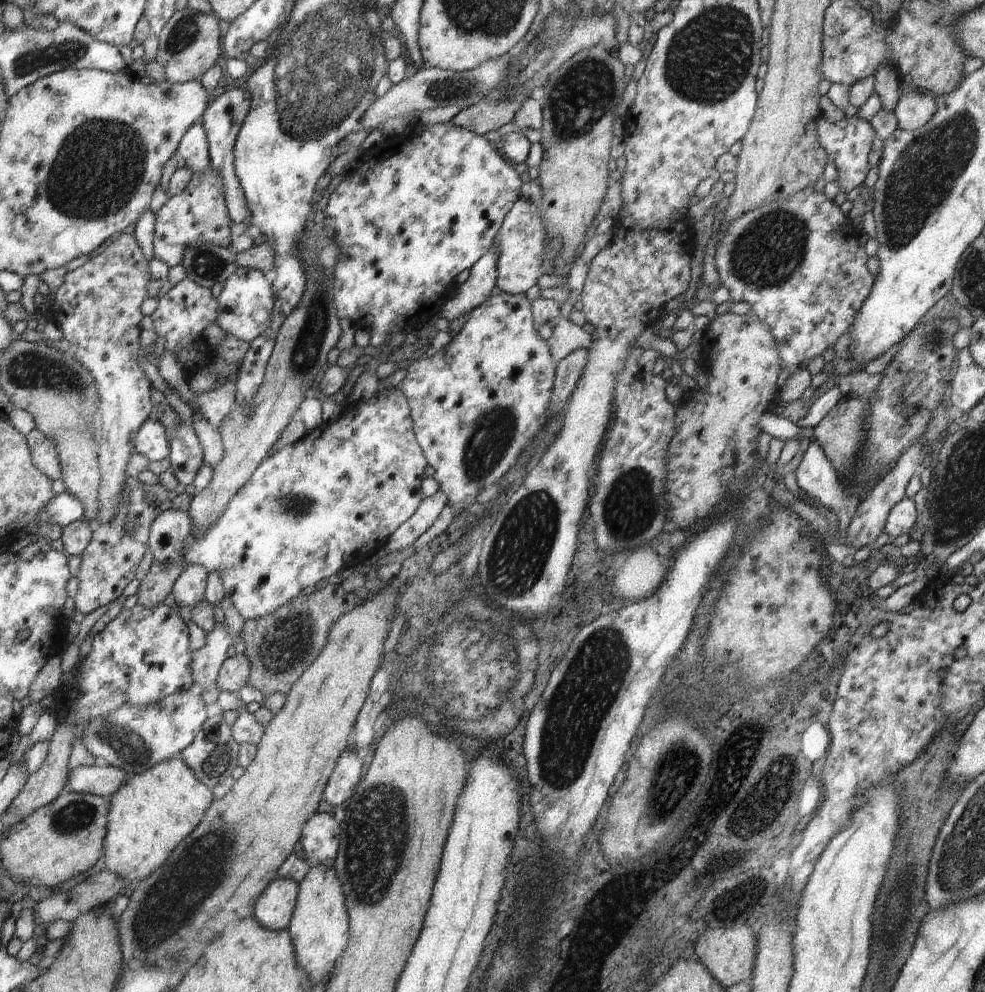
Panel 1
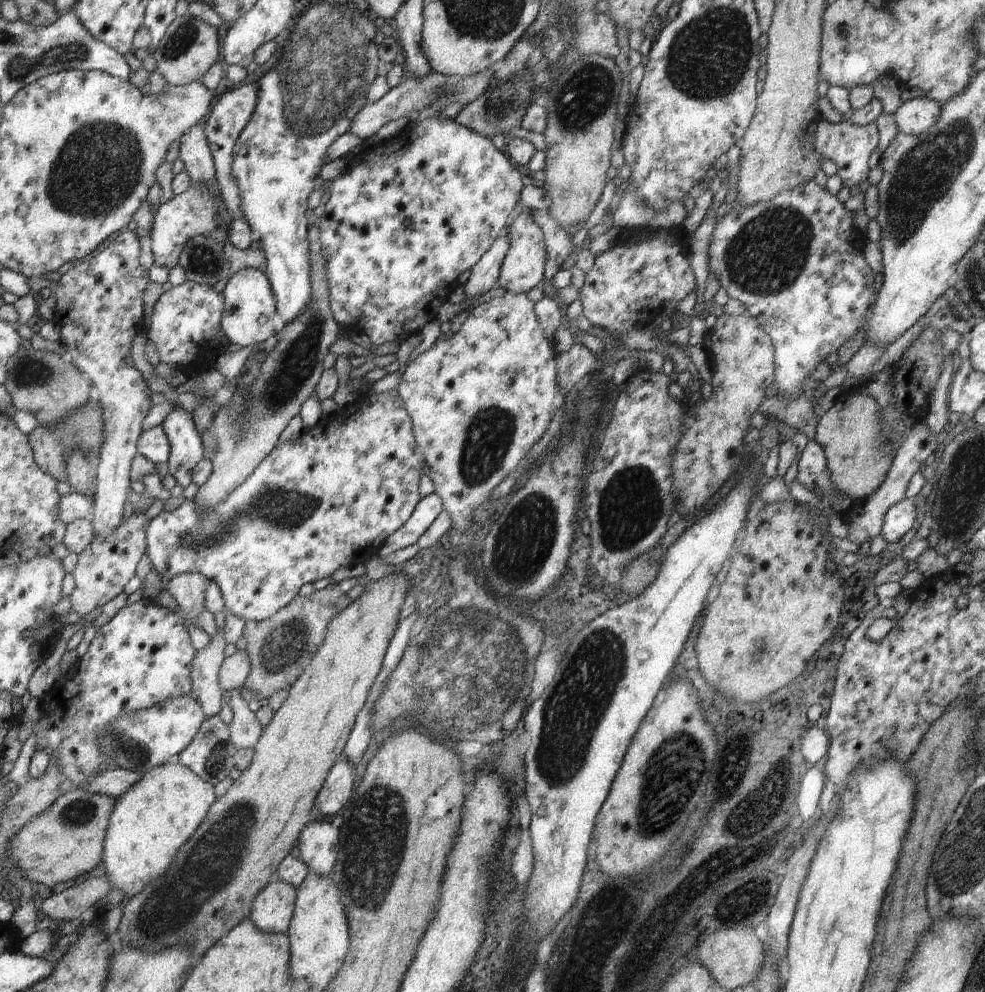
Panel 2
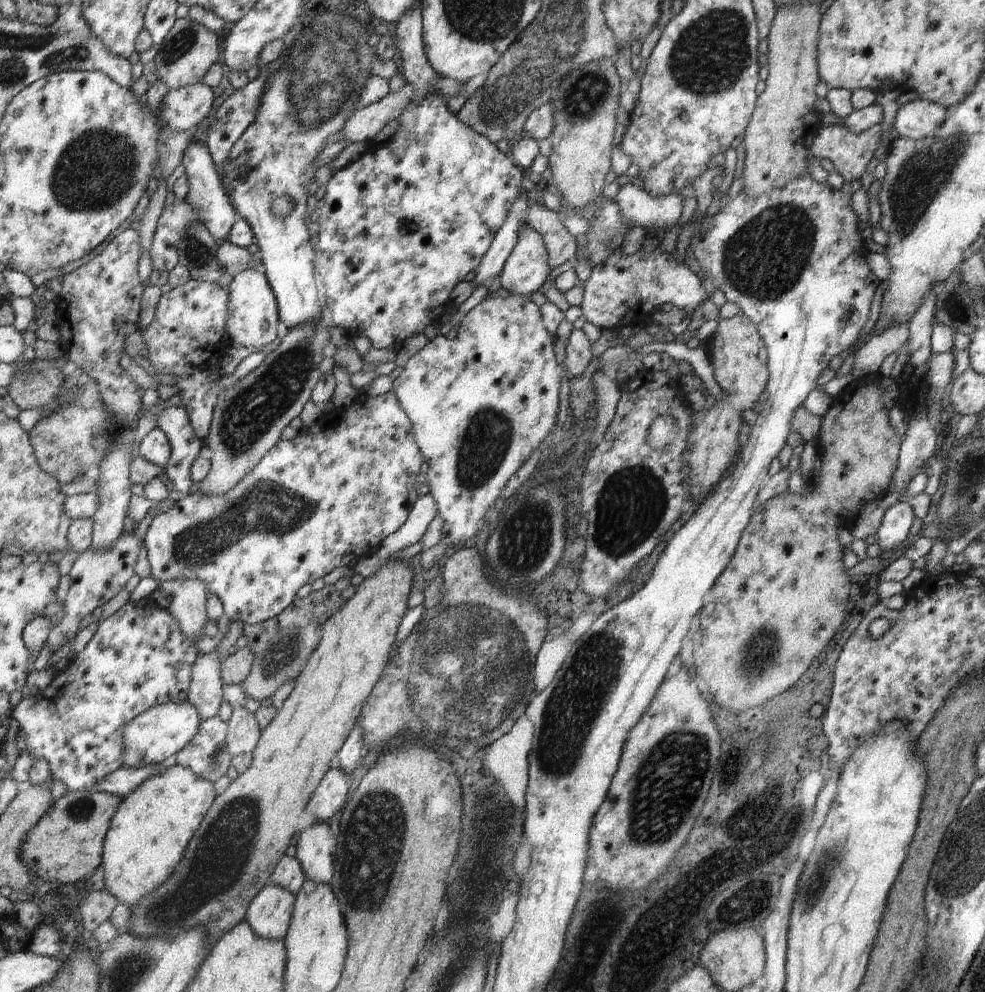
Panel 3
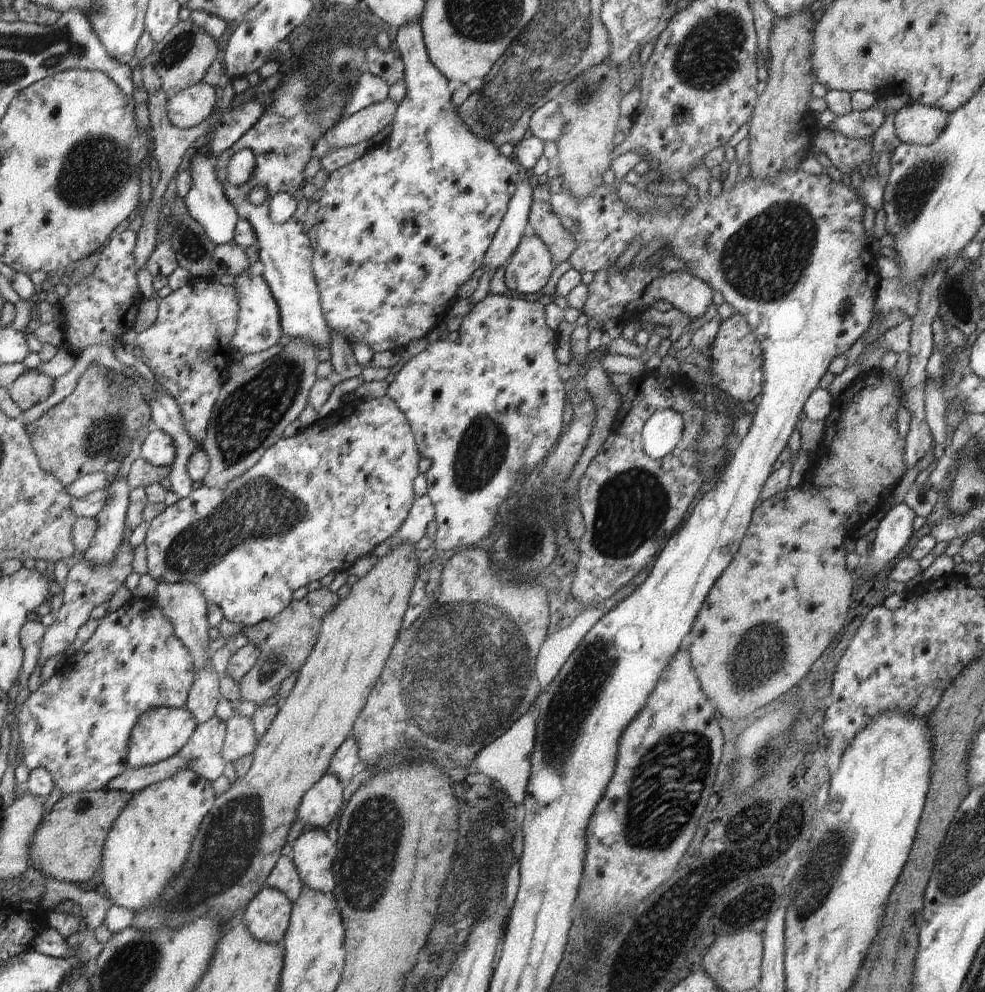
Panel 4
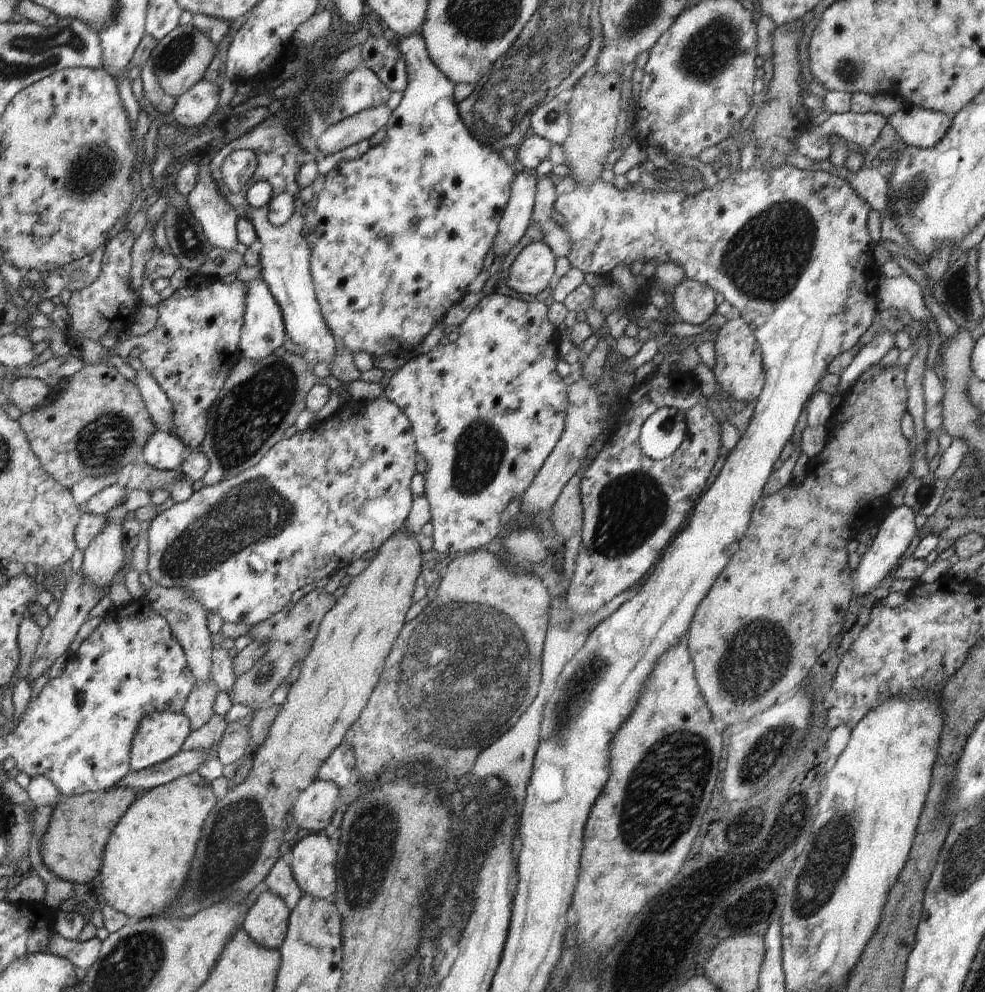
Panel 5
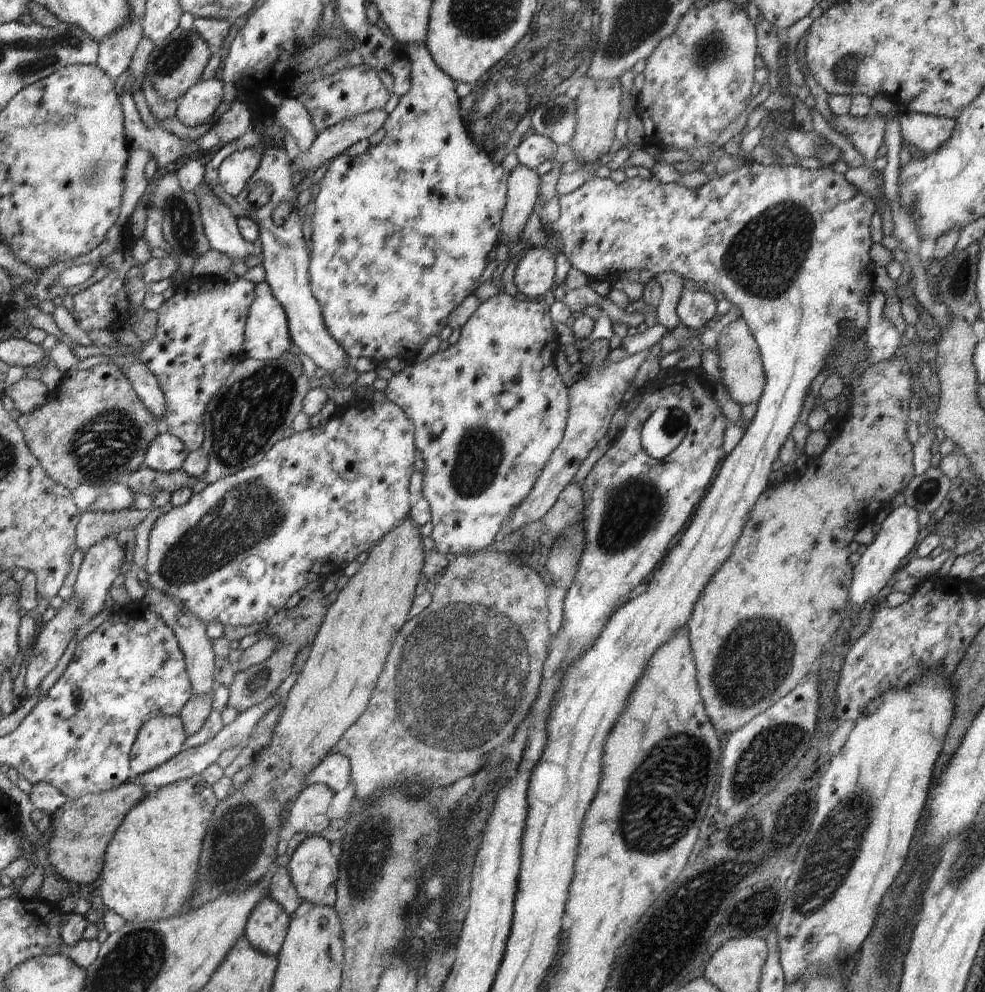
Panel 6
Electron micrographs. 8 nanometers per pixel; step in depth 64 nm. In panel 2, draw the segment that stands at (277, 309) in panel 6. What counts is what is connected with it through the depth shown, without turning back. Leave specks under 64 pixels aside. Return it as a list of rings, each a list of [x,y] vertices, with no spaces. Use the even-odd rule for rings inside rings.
[[[248,268],[230,276],[226,289],[222,292],[225,301],[221,331],[226,335],[229,344],[238,347],[260,344],[275,336],[274,316],[277,314],[277,303],[267,276],[257,269]],[[260,316],[266,316],[268,322],[260,324]]]

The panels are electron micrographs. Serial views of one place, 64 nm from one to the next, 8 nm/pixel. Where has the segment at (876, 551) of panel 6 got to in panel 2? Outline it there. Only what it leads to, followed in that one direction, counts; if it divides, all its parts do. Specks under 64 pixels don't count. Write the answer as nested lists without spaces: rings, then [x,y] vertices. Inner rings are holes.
[[[903,499],[894,504],[884,516],[881,535],[887,543],[898,543],[914,526],[917,519],[915,505],[912,499]]]

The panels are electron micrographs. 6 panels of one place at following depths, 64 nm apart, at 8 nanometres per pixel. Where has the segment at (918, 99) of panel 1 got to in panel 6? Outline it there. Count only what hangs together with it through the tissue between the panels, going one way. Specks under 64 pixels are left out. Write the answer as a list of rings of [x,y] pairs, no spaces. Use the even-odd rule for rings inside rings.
[[[900,113],[896,116],[903,141],[922,153],[937,152],[954,133],[955,121],[921,113]]]

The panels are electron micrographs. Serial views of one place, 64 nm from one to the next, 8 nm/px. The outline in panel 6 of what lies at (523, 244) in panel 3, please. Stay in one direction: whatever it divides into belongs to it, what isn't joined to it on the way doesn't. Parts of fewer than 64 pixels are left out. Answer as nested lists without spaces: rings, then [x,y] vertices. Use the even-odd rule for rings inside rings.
[[[532,247],[516,268],[514,283],[518,291],[530,298],[542,297],[555,288],[557,254],[547,248]]]

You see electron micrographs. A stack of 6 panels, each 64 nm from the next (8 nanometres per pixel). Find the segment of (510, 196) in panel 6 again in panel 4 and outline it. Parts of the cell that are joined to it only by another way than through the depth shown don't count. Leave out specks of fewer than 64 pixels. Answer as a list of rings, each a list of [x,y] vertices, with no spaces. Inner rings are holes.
[[[525,173],[523,181],[516,186],[516,192],[508,203],[502,224],[496,231],[490,248],[486,251],[479,274],[496,272],[505,262],[508,262],[508,258],[512,256],[520,240],[524,238],[524,230],[529,222],[528,214],[533,200],[533,182],[533,176]]]

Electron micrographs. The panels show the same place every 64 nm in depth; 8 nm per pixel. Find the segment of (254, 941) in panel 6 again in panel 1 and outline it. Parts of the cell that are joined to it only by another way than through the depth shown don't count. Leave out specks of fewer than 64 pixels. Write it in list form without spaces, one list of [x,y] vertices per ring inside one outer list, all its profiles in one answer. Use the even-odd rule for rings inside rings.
[[[278,876],[257,899],[253,918],[264,929],[288,930],[294,916],[298,892],[298,883]]]

